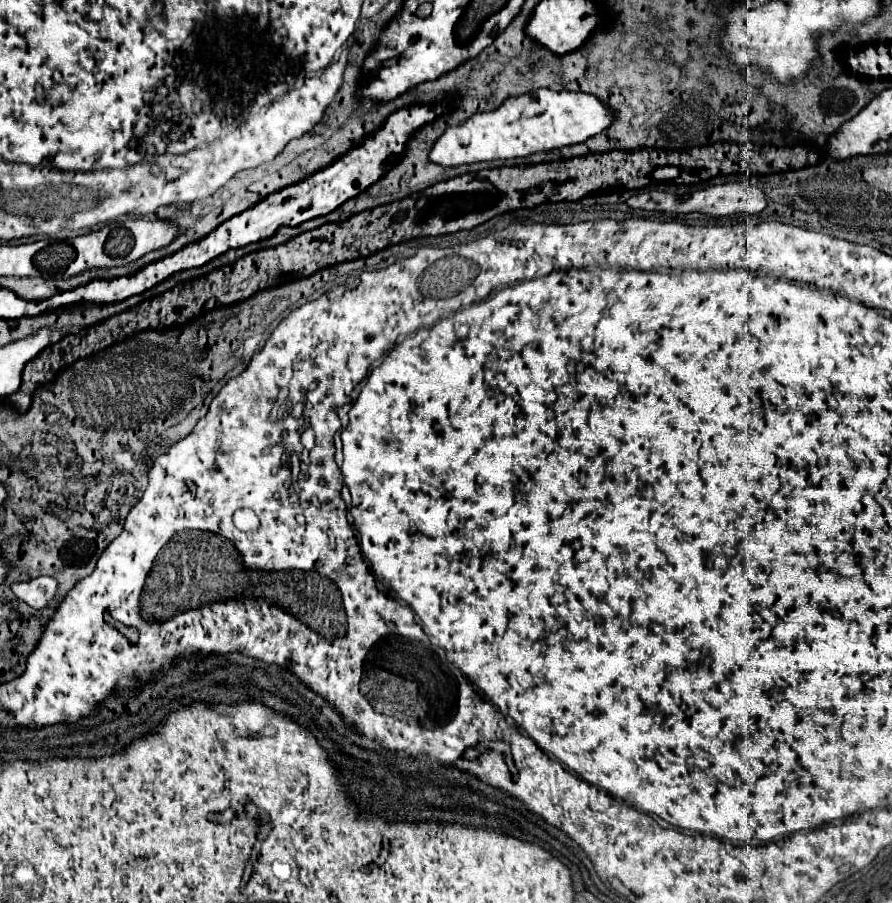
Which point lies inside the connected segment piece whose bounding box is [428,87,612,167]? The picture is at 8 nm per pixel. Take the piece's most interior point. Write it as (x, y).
(543, 120)

